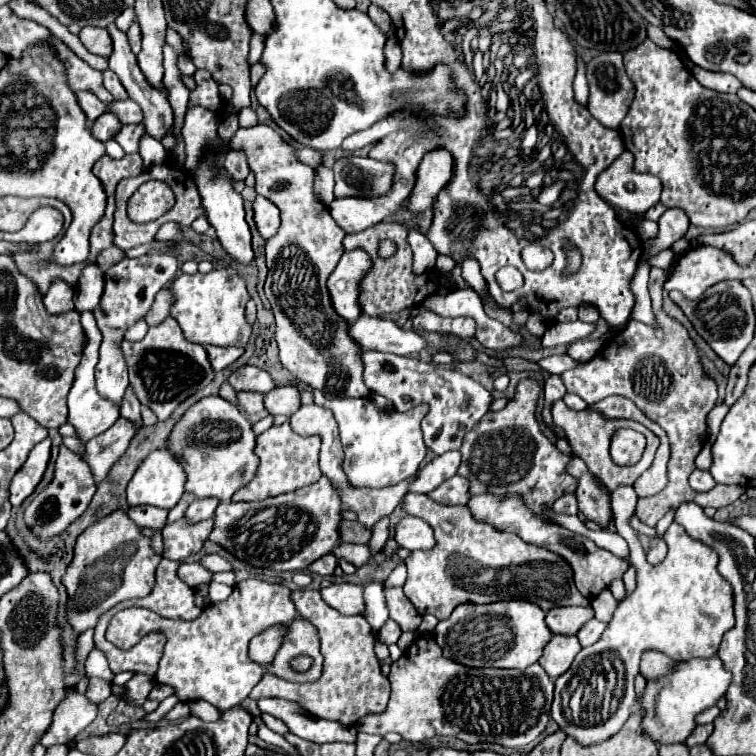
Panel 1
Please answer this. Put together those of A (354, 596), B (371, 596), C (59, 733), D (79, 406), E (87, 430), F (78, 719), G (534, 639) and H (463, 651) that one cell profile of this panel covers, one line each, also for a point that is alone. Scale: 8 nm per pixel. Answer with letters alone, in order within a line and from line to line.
A
B
C F
D E
G H

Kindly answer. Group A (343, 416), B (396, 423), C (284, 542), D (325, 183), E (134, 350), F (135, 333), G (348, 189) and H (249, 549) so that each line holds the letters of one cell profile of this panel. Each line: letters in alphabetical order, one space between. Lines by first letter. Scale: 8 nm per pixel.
A B
C H
D
E
F
G

